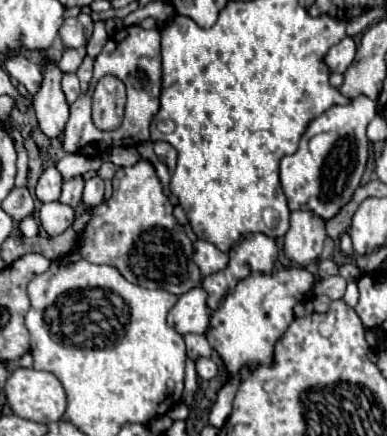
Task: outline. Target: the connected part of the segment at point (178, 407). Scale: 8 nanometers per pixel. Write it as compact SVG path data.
M183 402L175 404L168 412L168 416L173 420L186 420L189 417L190 409Z

